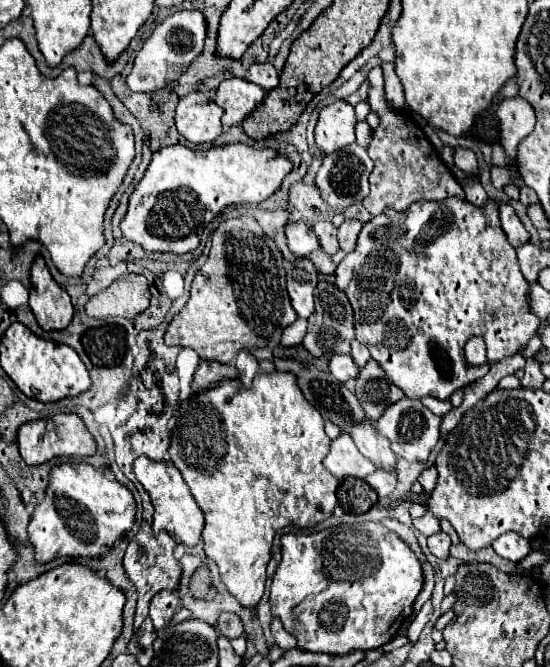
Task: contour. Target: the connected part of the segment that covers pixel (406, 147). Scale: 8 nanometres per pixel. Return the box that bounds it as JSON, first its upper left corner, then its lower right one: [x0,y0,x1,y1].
[363,68,465,216]

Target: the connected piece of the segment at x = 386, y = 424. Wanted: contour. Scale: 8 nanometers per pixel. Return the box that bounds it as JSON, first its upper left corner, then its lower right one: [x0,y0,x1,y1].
[377,398,441,462]

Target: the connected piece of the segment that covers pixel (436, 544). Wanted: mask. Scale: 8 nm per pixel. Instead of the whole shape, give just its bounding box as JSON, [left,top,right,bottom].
[427,532,451,558]

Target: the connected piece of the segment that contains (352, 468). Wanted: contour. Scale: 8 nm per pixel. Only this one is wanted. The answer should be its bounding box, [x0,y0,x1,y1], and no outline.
[323,432,375,480]

